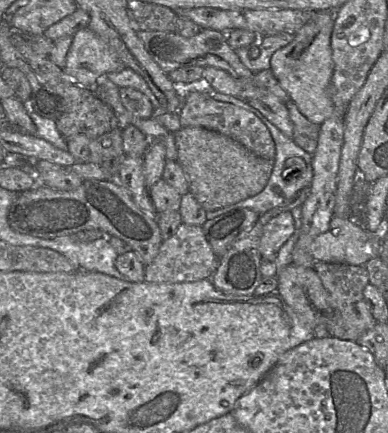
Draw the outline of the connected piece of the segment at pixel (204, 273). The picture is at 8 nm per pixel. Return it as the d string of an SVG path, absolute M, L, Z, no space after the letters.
M182 223L177 231L163 240L154 260L144 269L144 281L149 283L182 283L210 279L219 259L206 240L202 227Z

